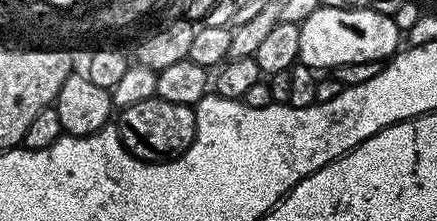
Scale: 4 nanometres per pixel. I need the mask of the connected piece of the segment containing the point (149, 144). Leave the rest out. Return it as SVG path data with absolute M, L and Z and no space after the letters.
M158 96L147 98L147 102L135 102L135 106L120 109L115 116L115 127L123 146L135 158L150 162L177 160L195 142L197 113L190 106L179 106L179 102L167 102Z

